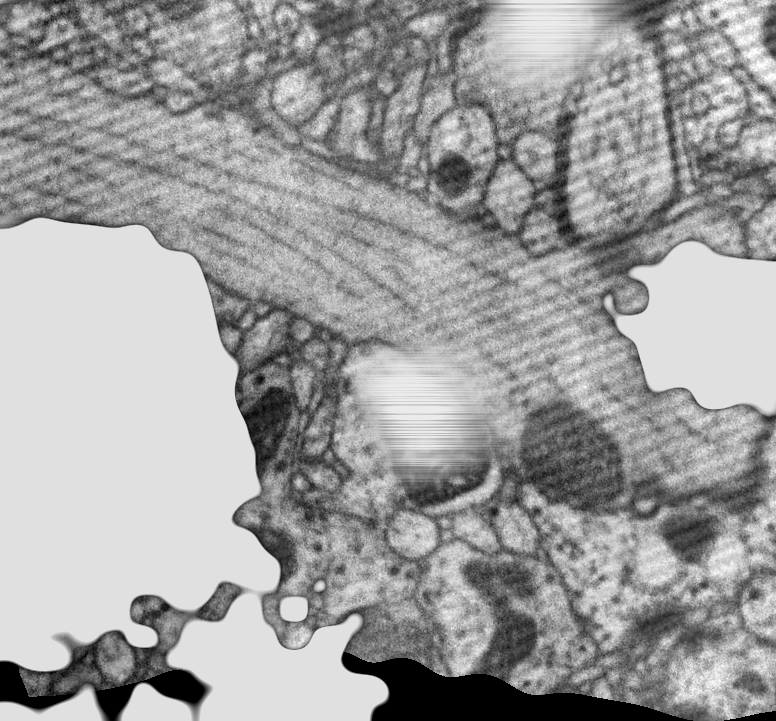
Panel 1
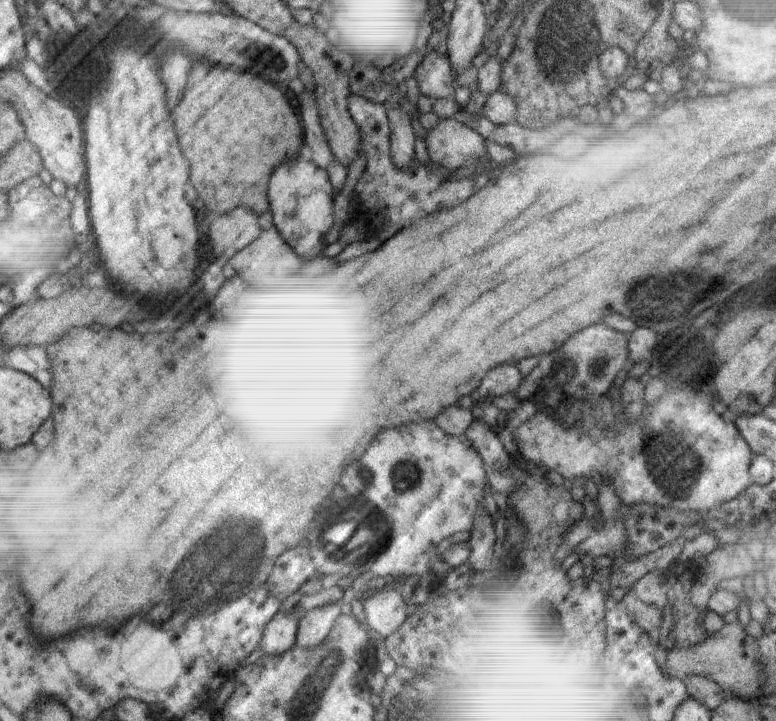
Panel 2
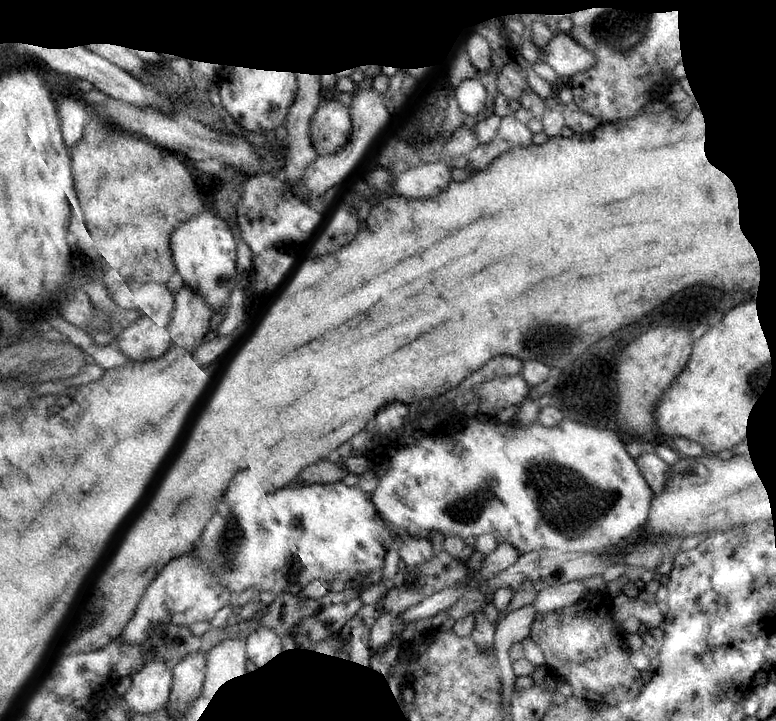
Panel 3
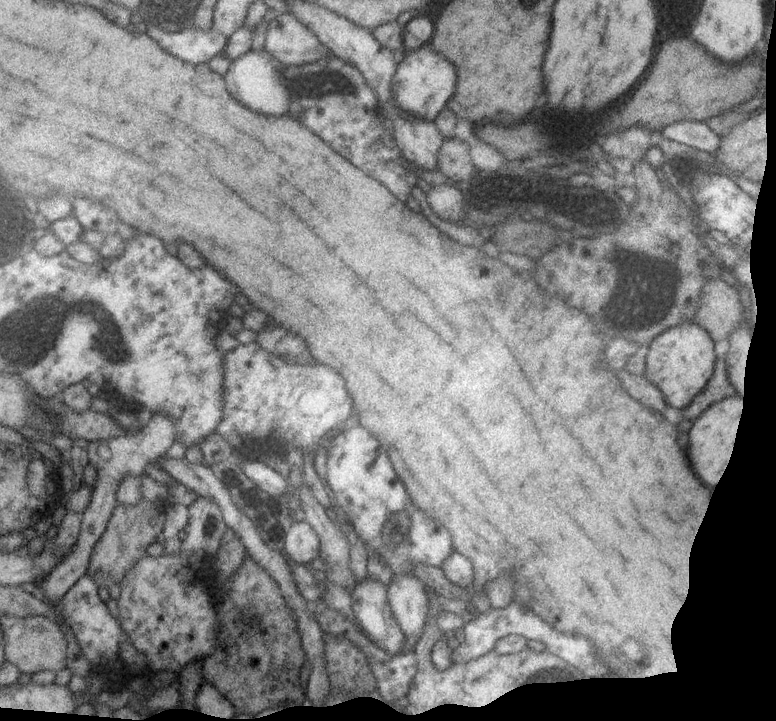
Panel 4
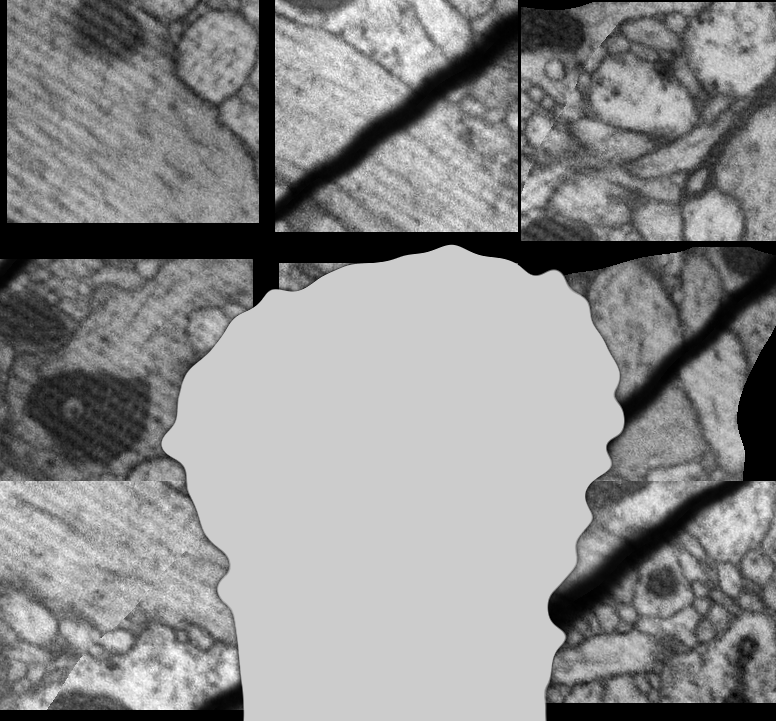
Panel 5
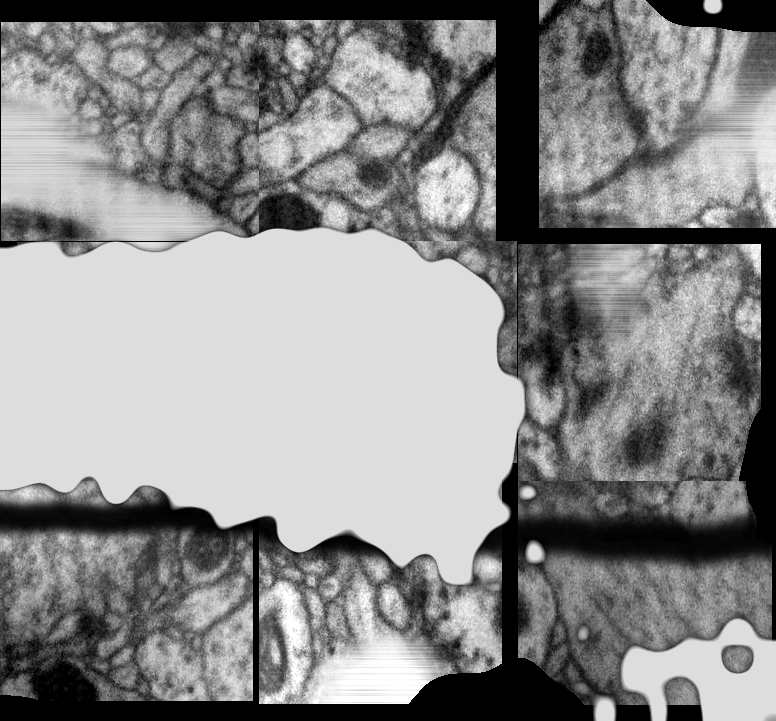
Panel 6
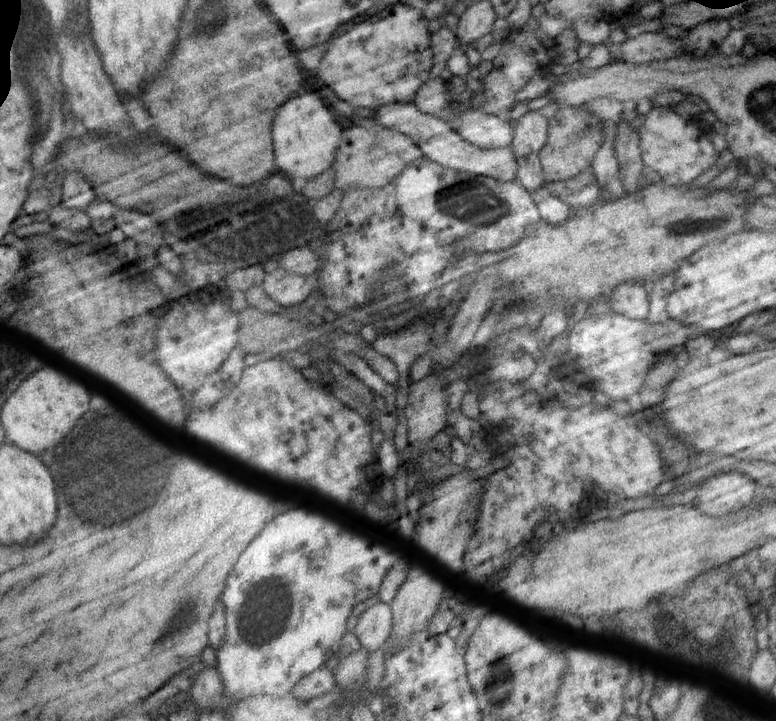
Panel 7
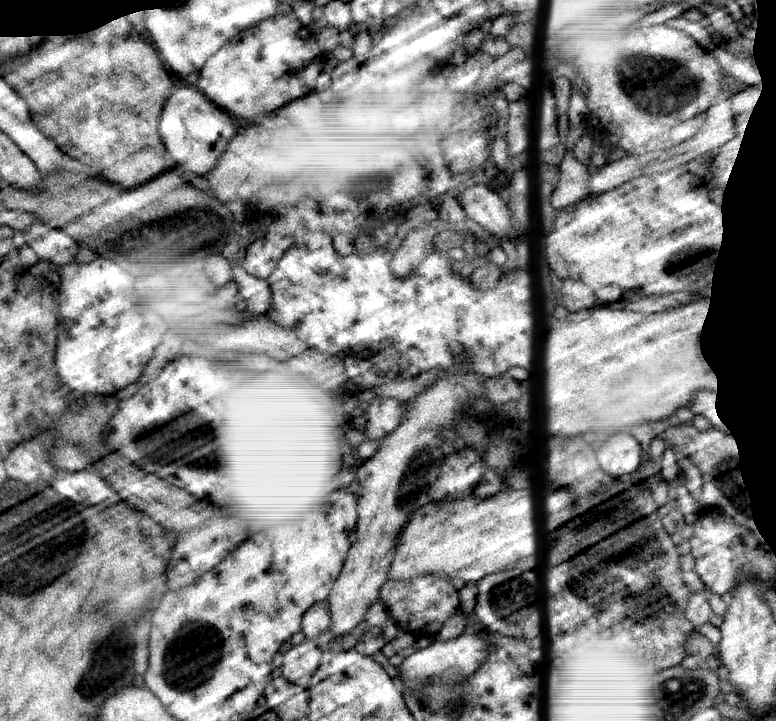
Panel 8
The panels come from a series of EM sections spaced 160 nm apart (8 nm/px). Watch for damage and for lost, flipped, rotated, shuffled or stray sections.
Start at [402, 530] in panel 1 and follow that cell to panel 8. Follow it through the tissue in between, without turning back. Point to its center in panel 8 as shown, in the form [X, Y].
[299, 663]

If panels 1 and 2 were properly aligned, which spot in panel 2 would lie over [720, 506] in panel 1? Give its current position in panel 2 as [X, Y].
[83, 605]

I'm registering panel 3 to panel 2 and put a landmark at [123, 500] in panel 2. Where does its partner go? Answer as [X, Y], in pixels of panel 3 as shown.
[33, 560]

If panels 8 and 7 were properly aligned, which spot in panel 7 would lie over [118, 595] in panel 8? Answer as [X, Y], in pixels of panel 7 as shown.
[197, 541]

